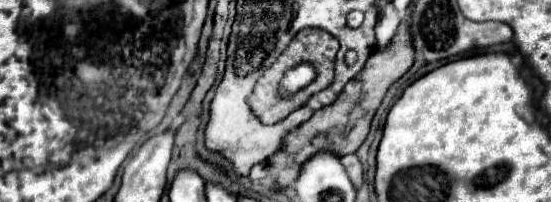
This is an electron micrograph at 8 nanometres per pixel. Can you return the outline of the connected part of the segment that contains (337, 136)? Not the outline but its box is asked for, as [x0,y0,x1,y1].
[271,16,413,186]

